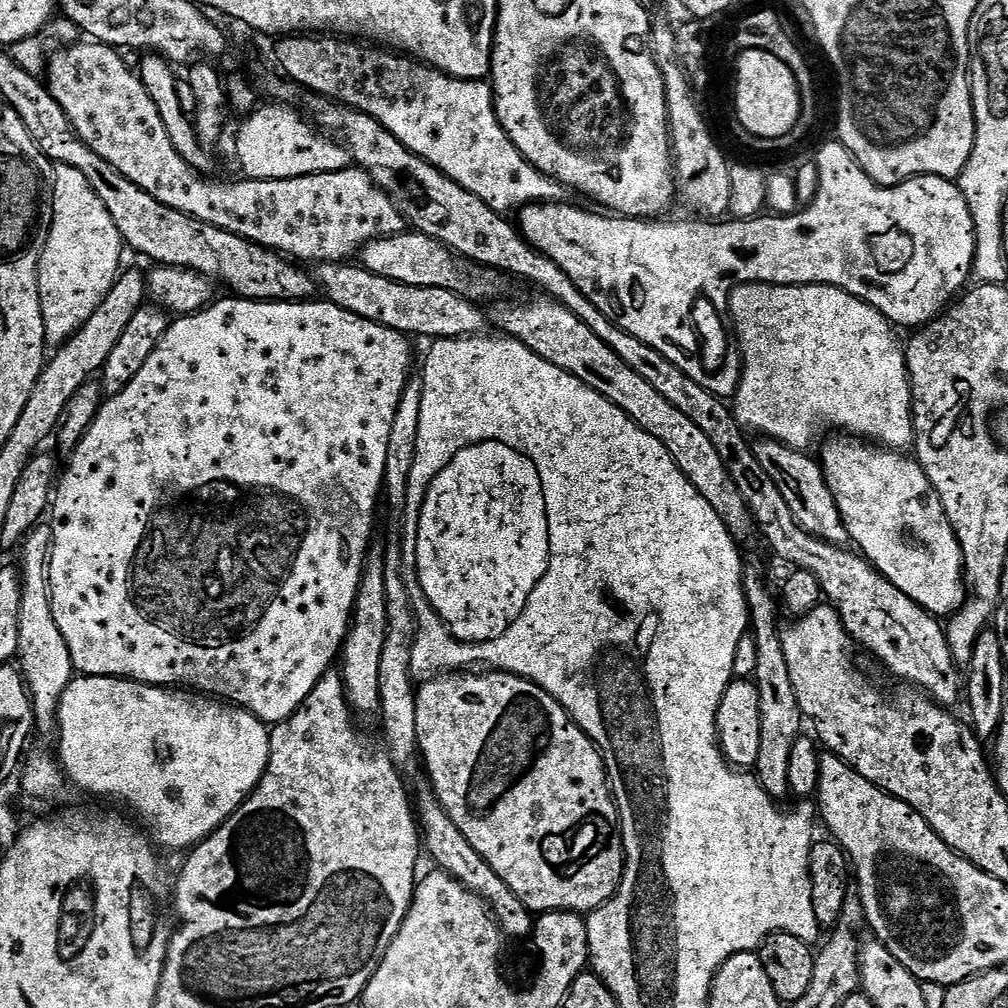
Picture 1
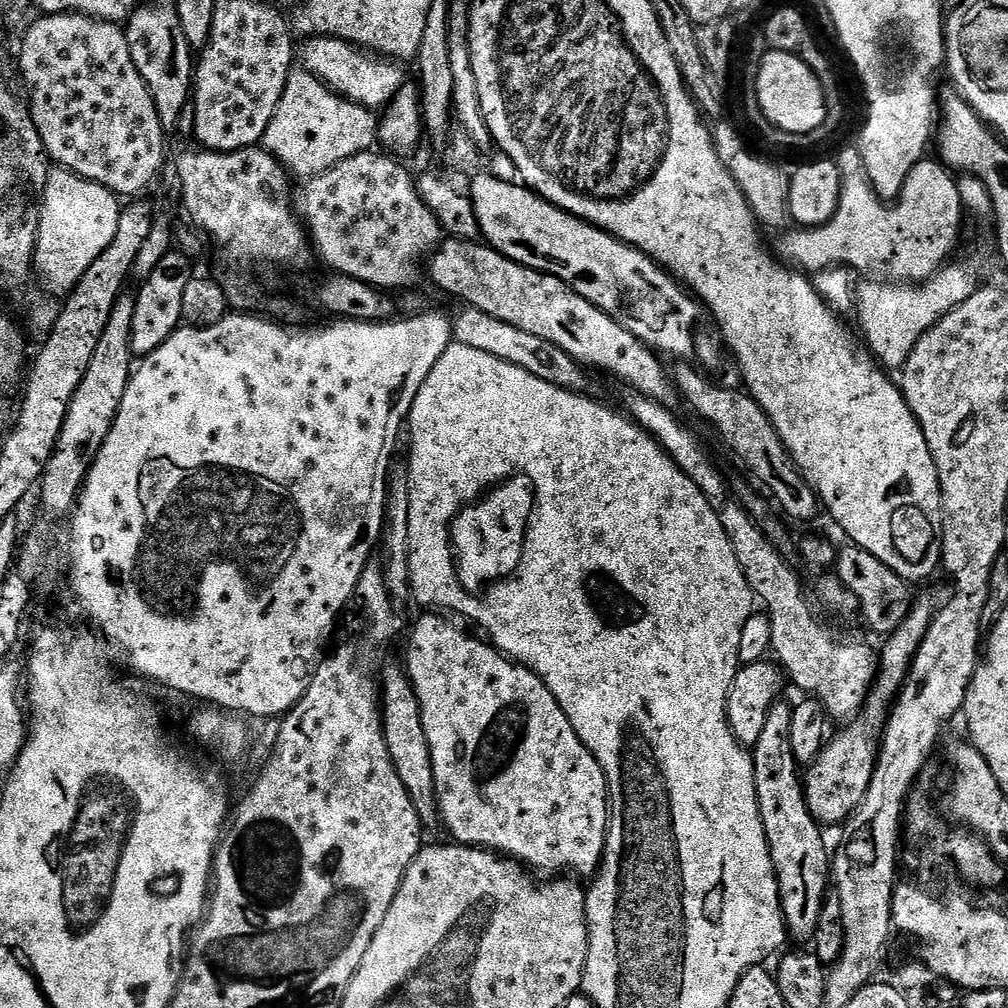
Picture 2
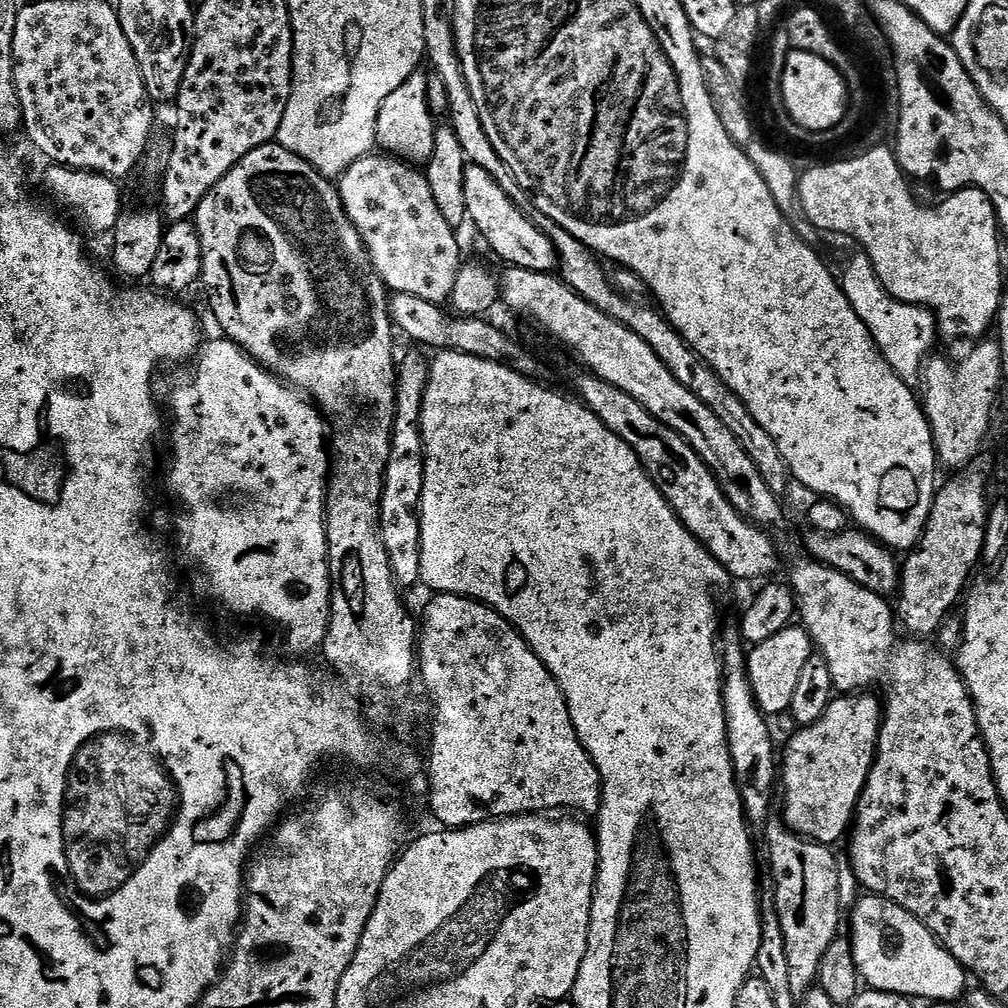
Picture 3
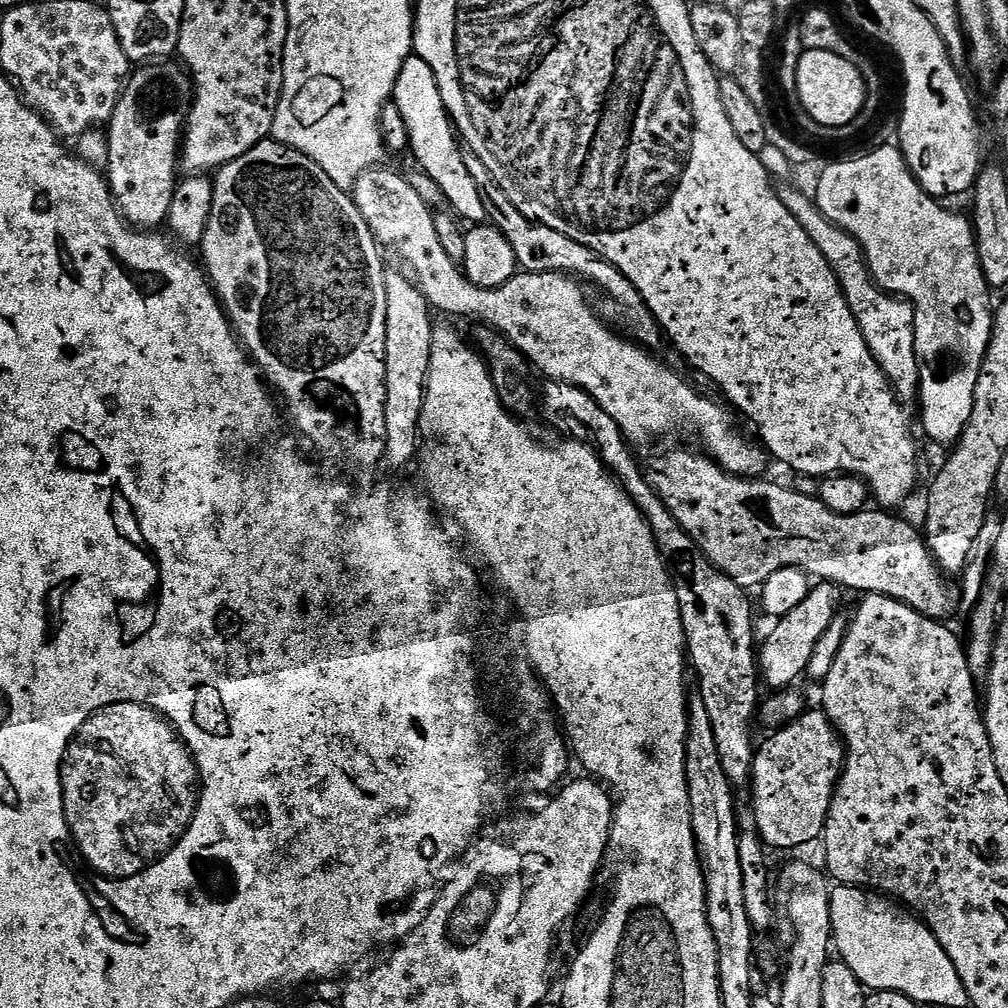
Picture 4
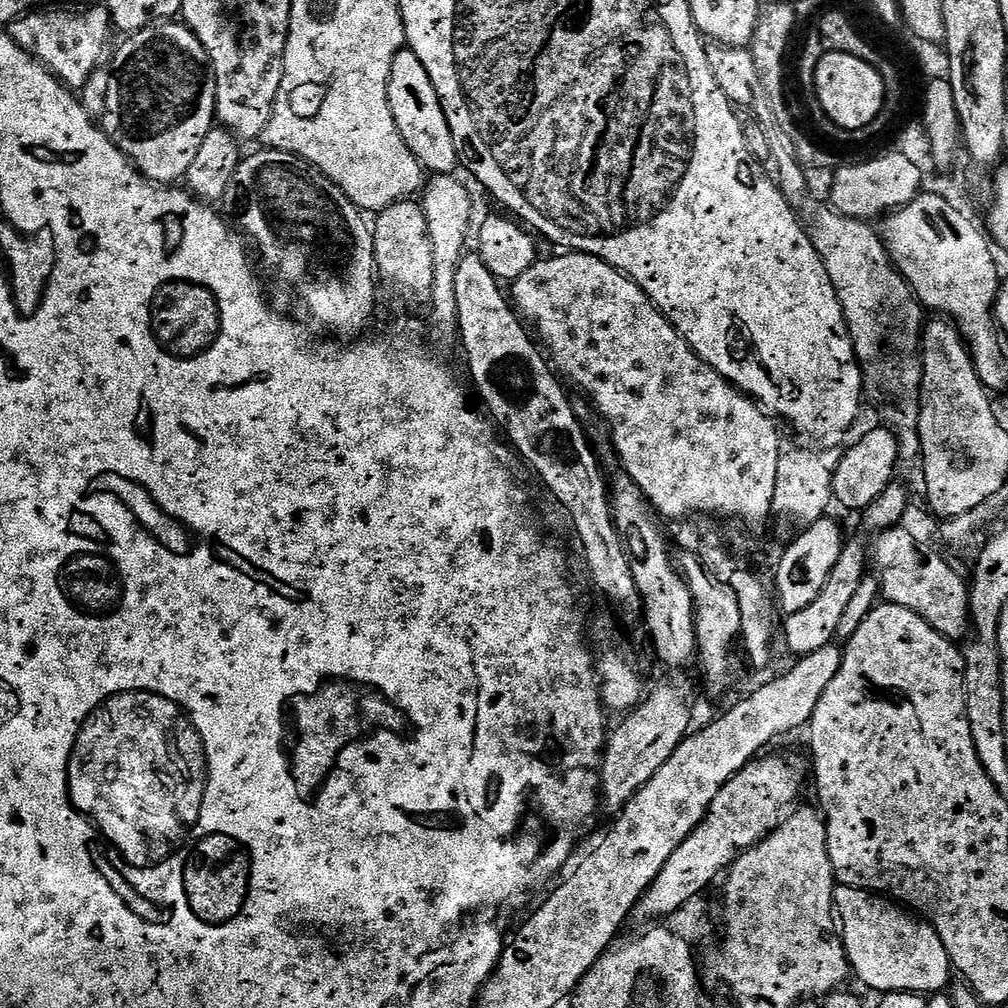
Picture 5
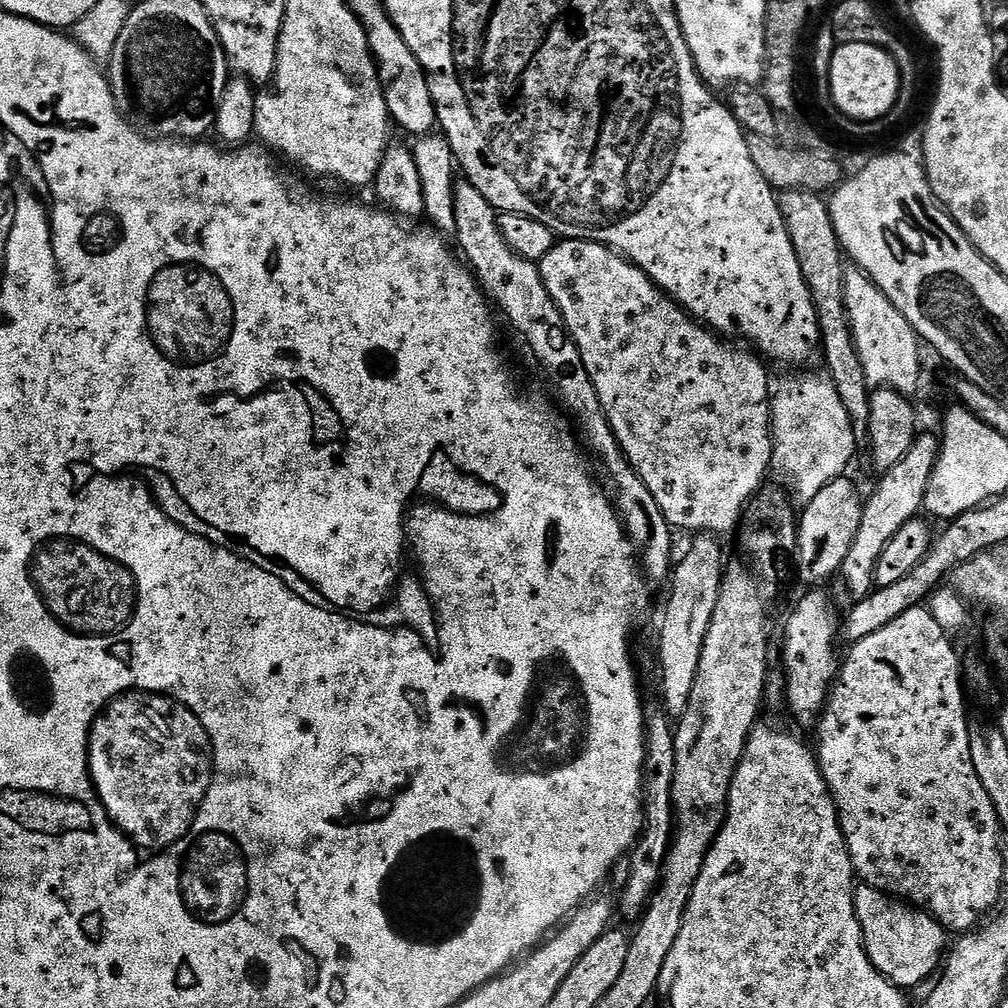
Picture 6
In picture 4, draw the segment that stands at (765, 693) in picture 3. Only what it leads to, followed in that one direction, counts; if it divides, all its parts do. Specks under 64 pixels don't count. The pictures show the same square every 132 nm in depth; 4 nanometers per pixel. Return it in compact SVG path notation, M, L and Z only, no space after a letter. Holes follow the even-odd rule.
M820 582L809 591L806 602L801 602L790 614L779 617L768 637L763 637L758 648L758 672L763 683L772 687L772 690L788 690L799 676L803 677L808 670L810 654L814 654L814 645L818 638L826 634L826 626L834 622L838 615L836 608L837 585Z

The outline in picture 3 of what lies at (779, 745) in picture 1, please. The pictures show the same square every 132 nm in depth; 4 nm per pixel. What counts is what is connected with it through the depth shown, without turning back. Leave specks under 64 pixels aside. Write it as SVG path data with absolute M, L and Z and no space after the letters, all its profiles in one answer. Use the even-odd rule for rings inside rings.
M769 819L768 860L772 863L772 884L776 894L778 922L782 922L782 938L786 938L786 963L790 969L790 990L796 997L804 995L818 981L822 954L834 942L840 928L840 868L827 844L817 844L793 832L783 819Z

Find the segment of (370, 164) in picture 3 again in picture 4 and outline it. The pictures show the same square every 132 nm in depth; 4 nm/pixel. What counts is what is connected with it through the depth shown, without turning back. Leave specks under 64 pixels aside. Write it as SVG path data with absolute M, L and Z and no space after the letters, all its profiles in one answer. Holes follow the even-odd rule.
M377 166L371 172L364 172L356 180L350 195L355 200L362 218L366 218L366 222L372 227L377 244L385 249L393 248L408 263L407 271L414 277L415 283L420 285L424 296L437 313L469 316L472 320L481 320L482 323L488 324L484 326L495 330L509 344L513 344L539 375L541 372L548 380L561 380L564 384L573 384L590 394L590 398L594 398L594 402L598 402L598 406L602 406L602 410L606 410L606 414L610 414L610 418L618 424L625 440L633 445L648 444L652 436L681 432L684 436L697 436L708 459L714 461L728 475L745 478L760 478L765 475L770 461L765 449L760 446L755 448L736 429L736 424L732 421L733 413L723 403L715 404L710 397L703 396L690 381L683 380L674 369L667 368L660 360L655 360L652 357L655 355L649 349L624 339L619 331L611 327L608 329L596 317L596 312L584 293L585 285L581 281L563 276L560 272L520 270L514 278L510 278L510 282L497 288L480 288L471 284L457 260L446 254L442 238L438 238L433 205L424 199L411 179L407 180L406 177L384 167Z

